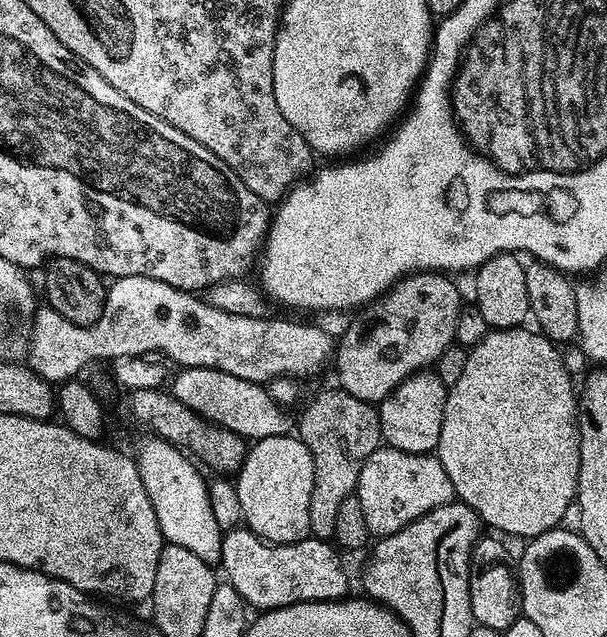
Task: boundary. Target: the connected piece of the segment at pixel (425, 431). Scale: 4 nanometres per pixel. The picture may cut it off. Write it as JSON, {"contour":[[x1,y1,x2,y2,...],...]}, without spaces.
{"contour":[[419,372,405,378,378,406,383,443,400,452,413,454,437,451,440,428,444,424,447,389,434,372]]}

